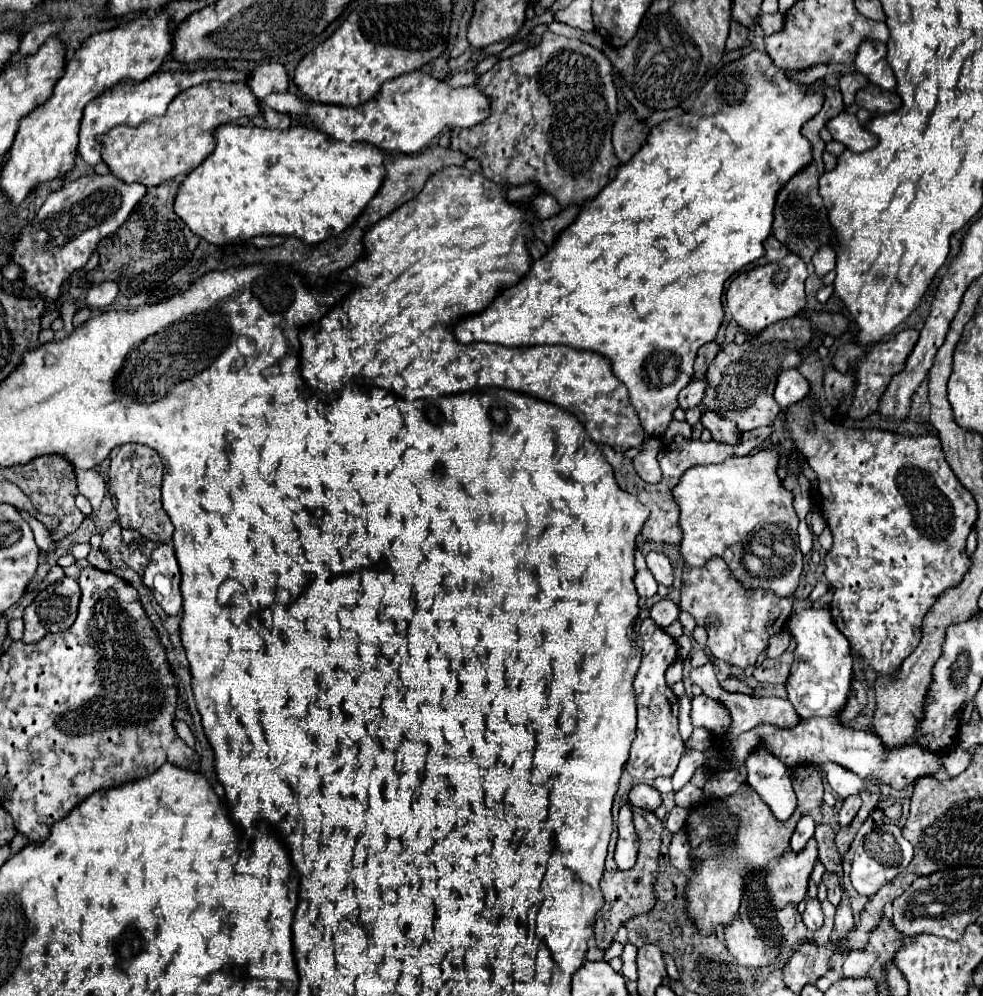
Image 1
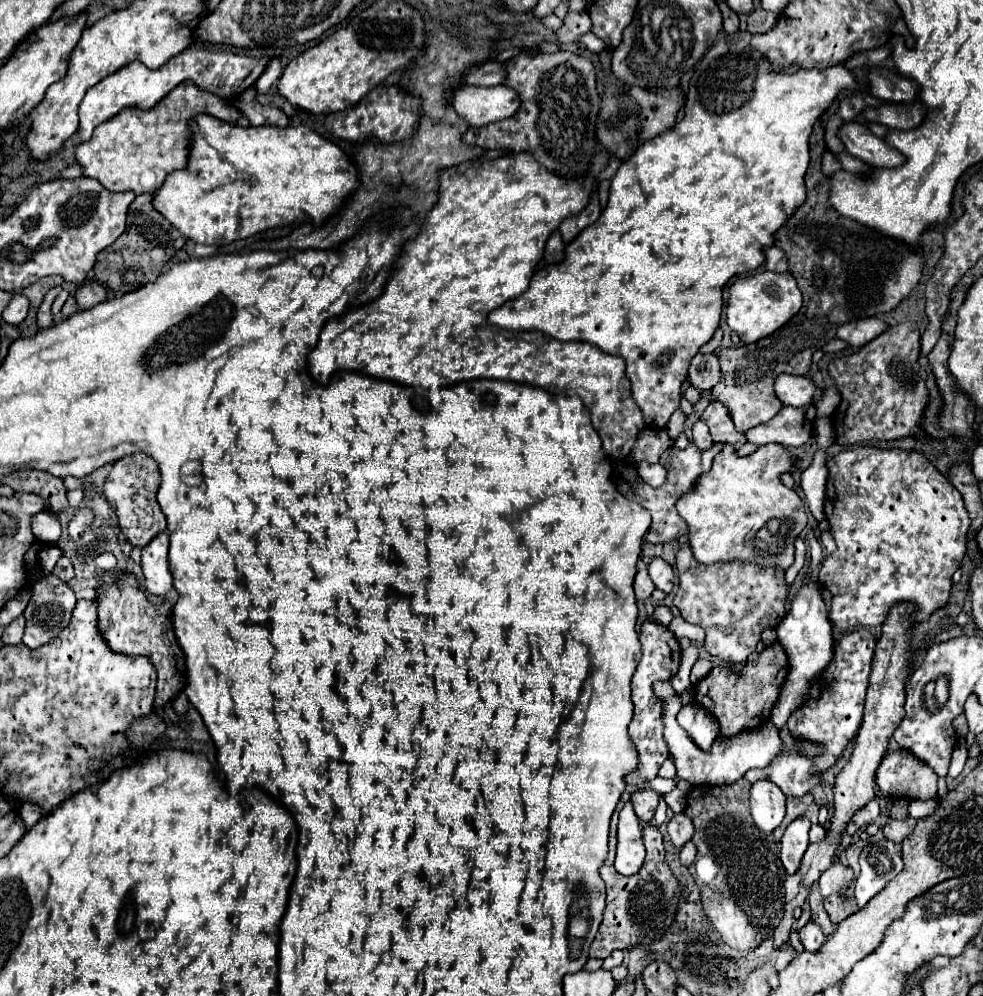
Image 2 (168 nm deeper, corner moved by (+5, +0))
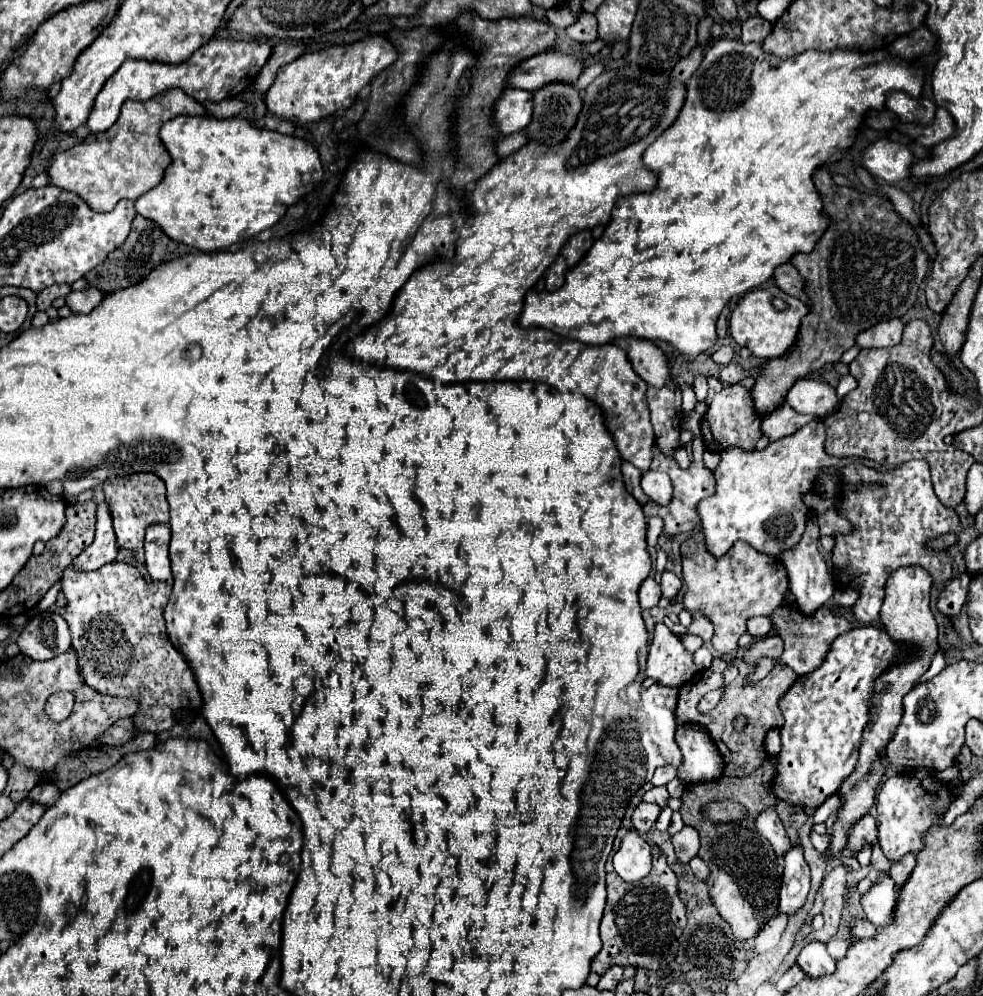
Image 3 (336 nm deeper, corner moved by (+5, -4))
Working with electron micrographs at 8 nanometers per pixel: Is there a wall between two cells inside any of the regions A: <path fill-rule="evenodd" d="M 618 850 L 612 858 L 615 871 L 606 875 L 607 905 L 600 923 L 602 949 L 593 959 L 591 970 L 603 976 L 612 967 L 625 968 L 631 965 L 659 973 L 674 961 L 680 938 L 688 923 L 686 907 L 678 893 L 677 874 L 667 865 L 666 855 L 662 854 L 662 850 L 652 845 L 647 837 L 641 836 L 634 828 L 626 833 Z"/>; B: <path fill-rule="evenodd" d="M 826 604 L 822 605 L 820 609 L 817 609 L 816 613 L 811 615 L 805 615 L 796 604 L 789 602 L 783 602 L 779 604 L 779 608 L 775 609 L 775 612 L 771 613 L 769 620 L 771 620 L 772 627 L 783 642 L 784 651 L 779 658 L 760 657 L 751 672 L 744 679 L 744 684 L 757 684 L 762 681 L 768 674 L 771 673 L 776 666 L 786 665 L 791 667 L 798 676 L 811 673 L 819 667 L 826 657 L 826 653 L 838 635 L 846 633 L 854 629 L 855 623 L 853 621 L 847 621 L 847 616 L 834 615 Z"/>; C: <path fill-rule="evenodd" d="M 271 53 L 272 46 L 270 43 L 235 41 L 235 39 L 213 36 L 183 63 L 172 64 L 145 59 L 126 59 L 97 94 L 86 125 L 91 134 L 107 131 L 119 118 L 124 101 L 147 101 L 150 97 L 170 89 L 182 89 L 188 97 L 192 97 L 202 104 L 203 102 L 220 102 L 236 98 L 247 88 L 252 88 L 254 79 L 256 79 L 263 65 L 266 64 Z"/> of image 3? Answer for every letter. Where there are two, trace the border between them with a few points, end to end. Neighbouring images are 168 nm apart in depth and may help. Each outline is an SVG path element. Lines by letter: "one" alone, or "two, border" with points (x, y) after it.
A: two, border (653, 845), (651, 848), (651, 867), (645, 876), (633, 884), (629, 884), (614, 871)
B: one
C: one

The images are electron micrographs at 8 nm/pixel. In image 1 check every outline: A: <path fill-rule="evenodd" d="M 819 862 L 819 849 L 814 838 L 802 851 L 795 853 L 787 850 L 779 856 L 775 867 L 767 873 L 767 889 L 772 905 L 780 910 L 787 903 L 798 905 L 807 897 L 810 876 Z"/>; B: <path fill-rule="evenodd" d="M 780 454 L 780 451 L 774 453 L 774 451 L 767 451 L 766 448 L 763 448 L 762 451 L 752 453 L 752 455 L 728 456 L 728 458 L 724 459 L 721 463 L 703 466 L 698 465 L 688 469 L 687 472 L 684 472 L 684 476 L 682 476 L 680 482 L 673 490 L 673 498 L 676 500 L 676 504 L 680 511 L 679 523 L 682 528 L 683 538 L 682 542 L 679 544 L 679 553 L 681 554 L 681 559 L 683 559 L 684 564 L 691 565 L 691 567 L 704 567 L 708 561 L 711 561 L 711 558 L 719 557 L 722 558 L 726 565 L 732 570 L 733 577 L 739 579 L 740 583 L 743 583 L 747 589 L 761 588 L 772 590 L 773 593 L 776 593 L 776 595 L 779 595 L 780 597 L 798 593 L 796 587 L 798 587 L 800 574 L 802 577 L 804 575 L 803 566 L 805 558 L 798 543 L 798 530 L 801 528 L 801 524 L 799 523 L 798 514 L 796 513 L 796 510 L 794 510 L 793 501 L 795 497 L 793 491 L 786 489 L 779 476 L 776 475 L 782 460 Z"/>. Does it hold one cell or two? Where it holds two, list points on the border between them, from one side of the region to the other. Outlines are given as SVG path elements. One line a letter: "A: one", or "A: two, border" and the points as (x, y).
A: one
B: one

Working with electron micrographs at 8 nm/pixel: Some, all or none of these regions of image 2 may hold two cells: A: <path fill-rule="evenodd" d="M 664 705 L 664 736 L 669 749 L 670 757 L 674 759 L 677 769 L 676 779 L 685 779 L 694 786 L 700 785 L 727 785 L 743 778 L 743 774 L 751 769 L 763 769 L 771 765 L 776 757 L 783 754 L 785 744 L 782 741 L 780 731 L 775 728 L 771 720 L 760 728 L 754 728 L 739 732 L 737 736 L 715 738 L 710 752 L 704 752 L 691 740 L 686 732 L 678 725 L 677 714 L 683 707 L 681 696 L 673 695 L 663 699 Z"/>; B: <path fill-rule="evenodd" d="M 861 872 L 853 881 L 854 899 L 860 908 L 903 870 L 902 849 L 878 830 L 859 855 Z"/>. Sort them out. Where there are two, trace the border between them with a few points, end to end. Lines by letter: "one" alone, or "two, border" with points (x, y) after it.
A: one
B: one

